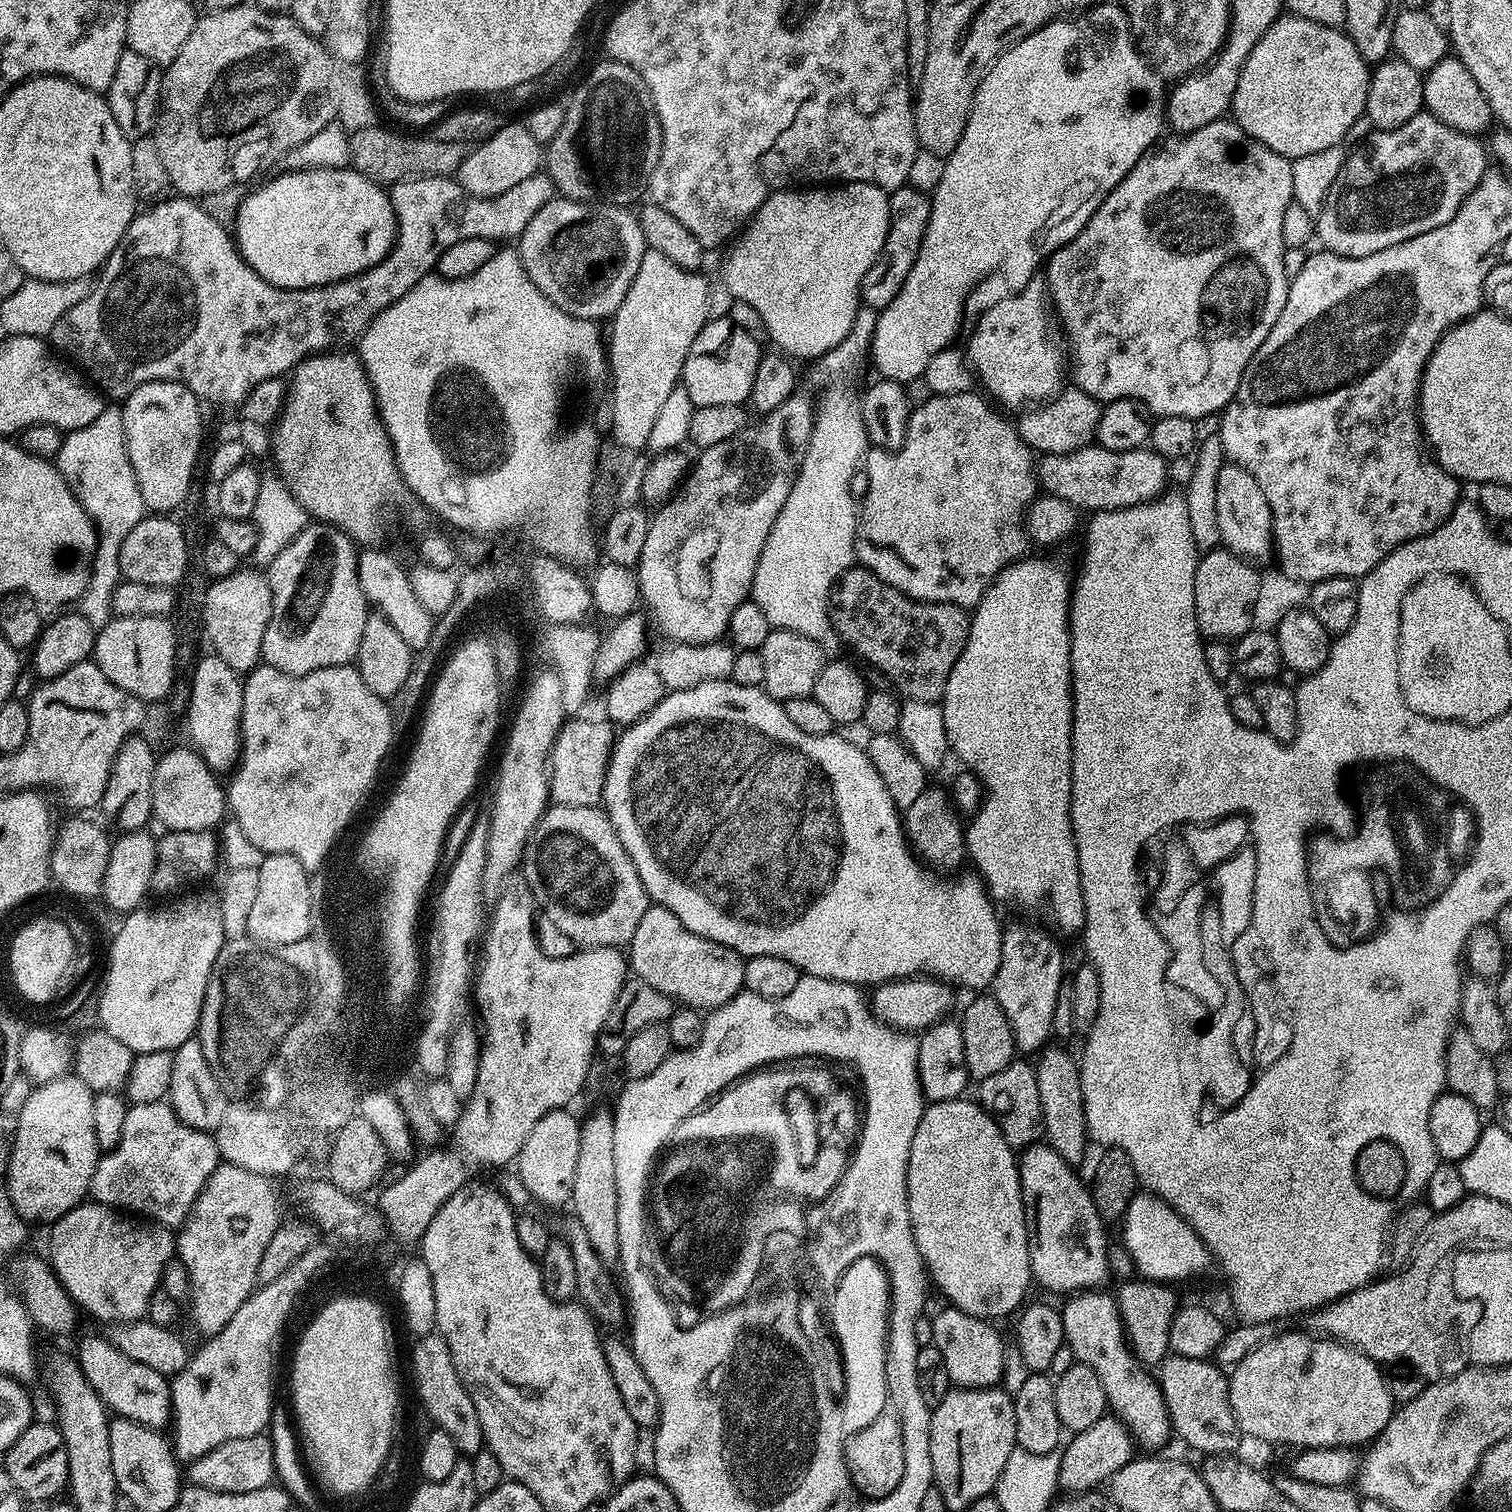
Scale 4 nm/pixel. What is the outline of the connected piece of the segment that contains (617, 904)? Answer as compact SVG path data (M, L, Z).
M553 803L536 828L524 848L522 879L532 892L539 911L576 946L584 948L619 948L632 943L634 930L642 922L642 914L650 906L648 892L638 878L638 870L626 854L608 813L603 807L587 808Z

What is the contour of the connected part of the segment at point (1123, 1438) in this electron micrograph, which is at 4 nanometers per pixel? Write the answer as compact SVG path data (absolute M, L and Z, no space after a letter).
M1105 1414L1086 1430L1075 1433L1060 1452L1060 1485L1065 1493L1091 1492L1107 1485L1112 1475L1134 1458L1134 1441L1128 1425L1115 1414Z

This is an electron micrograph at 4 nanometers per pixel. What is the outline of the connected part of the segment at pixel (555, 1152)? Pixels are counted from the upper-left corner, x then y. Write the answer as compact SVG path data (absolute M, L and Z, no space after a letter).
M559 1108L535 1124L526 1134L520 1155L514 1161L514 1172L519 1176L533 1201L541 1200L548 1208L560 1208L569 1203L574 1190L574 1162L580 1149L581 1121L571 1116L571 1111Z

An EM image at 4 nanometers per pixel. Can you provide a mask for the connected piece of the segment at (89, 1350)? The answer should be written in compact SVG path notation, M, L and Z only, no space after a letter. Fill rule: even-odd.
M103 1335L82 1337L74 1351L74 1359L109 1413L125 1416L147 1428L164 1430L169 1427L172 1419L169 1377L158 1374L158 1370L150 1370L150 1366L142 1366L142 1362L134 1362L134 1358L126 1358L126 1354Z

